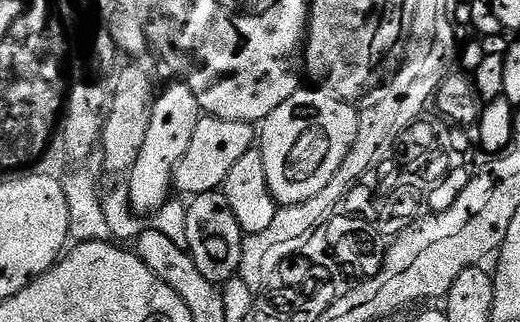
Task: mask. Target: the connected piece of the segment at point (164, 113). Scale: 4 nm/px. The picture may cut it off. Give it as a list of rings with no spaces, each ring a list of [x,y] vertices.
[[[182,81],[171,82],[175,83],[158,92],[149,117],[149,133],[145,133],[145,145],[141,145],[141,153],[137,153],[137,161],[125,183],[130,210],[139,217],[153,216],[172,198],[175,166],[181,161],[185,149],[189,149],[189,141],[193,141],[193,133],[201,118],[193,89]]]

